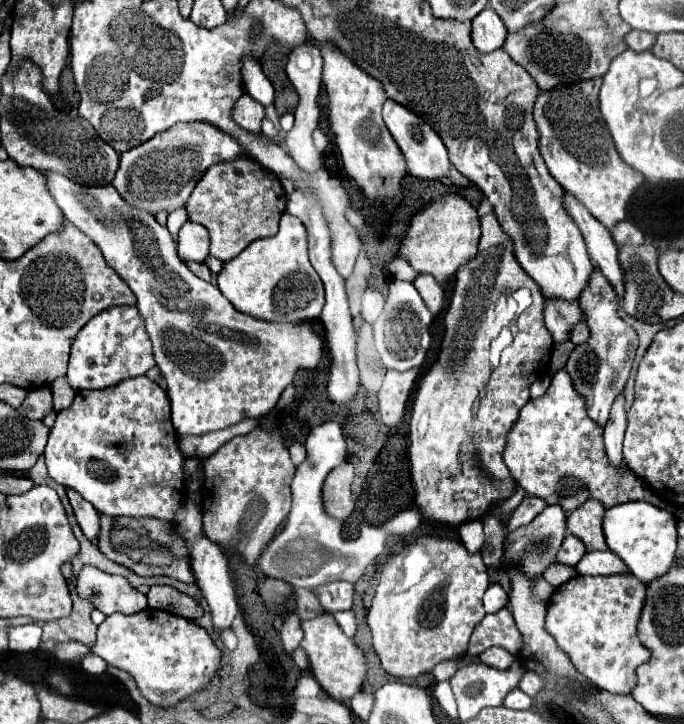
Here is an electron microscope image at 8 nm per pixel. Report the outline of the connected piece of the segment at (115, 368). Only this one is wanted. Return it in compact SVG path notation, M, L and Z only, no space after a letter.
M117 305L95 315L95 319L79 329L79 335L71 345L67 379L75 391L103 389L107 385L117 385L127 377L145 375L153 365L151 339L143 327L139 309L133 305Z

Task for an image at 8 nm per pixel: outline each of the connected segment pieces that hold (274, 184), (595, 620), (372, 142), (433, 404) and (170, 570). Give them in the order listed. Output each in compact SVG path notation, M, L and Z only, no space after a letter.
M243 155L235 161L213 165L197 183L185 207L189 221L199 223L209 231L211 255L221 261L229 261L237 257L251 241L275 235L285 205L287 199L279 181L265 173L259 163Z
M617 573L605 577L577 575L565 585L557 587L551 595L545 617L545 629L557 641L559 649L567 653L573 667L595 687L615 695L629 695L635 687L635 669L649 659L649 651L637 637L637 623L645 605L645 597L647 587L643 587L643 583L639 583L631 573Z
M319 43L323 57L323 85L327 91L327 117L335 133L335 145L341 153L343 167L349 177L365 191L367 197L377 199L391 211L401 199L401 179L407 175L403 155L383 125L383 103L389 99L383 85L365 73L347 53L333 43Z
M487 213L485 217L481 217L481 239L479 239L477 257L471 259L457 273L451 305L449 305L449 309L445 313L445 337L443 337L443 343L441 343L439 357L431 365L431 369L423 375L423 379L421 379L417 391L415 391L415 397L413 397L411 421L409 421L409 463L411 463L411 481L413 481L413 487L415 487L415 507L423 515L425 521L445 523L445 525L455 525L457 527L457 525L461 525L465 521L481 519L487 513L487 509L491 507L491 503L505 501L515 493L515 489L517 489L515 479L511 477L507 465L503 463L501 453L503 453L505 443L507 443L507 433L515 425L515 419L517 419L521 407L531 399L529 397L531 383L537 381L539 374L544 373L545 375L547 372L551 351L553 351L553 339L551 339L551 333L547 331L547 327L543 323L543 295L541 295L537 283L523 271L523 267L519 267L519 263L517 263L517 259L513 255L511 239L507 239L507 235L503 235L503 229L499 227L495 215Z
M101 513L101 531L97 537L97 545L105 557L133 569L137 575L167 575L183 583L195 581L189 567L189 551L185 547L185 541L173 533L171 523L167 521L163 523L153 517L107 517Z

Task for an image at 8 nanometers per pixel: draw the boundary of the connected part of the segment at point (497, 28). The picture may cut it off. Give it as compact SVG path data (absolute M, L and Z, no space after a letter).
M485 7L473 19L471 41L479 53L493 53L495 49L501 49L505 37L507 37L507 29L503 27L503 21L491 7Z

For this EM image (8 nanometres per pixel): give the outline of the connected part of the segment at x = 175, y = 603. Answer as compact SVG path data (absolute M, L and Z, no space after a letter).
M153 585L147 593L149 607L169 611L181 617L187 617L191 621L203 617L203 607L189 595L169 587L169 585Z

